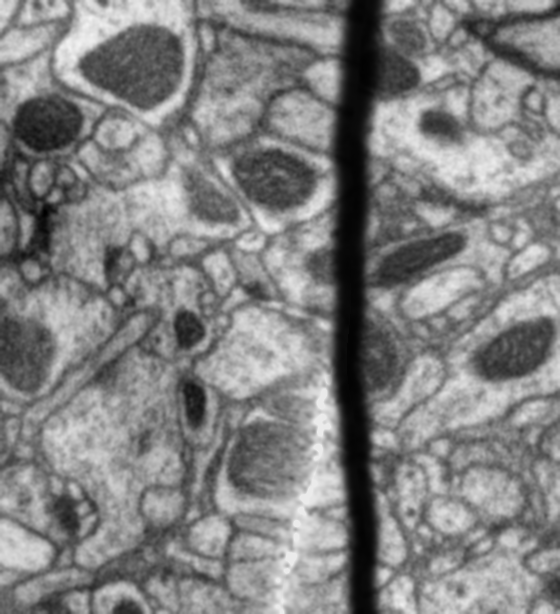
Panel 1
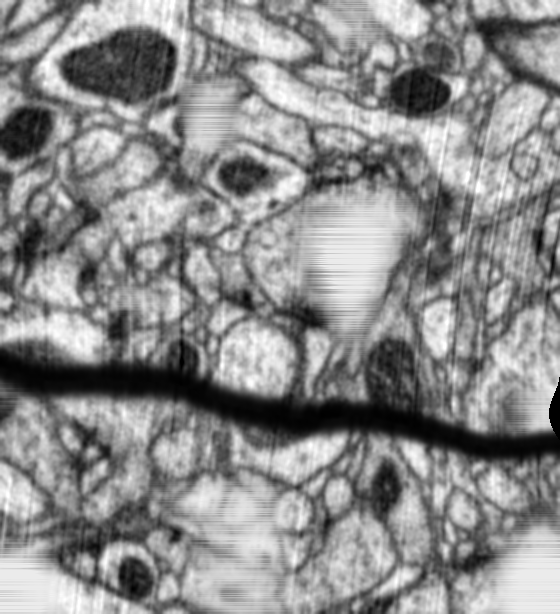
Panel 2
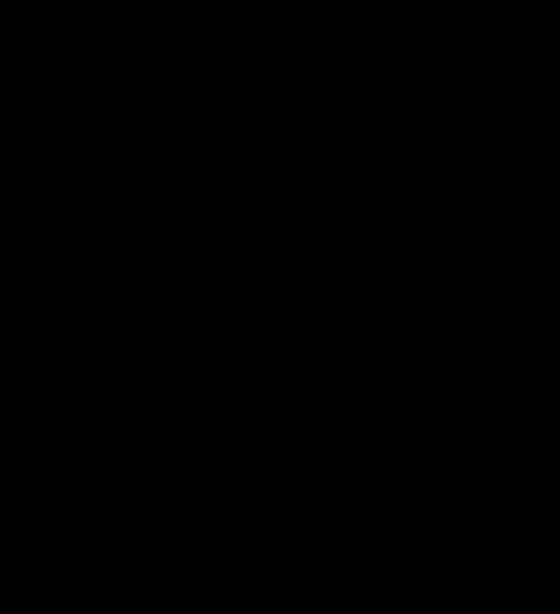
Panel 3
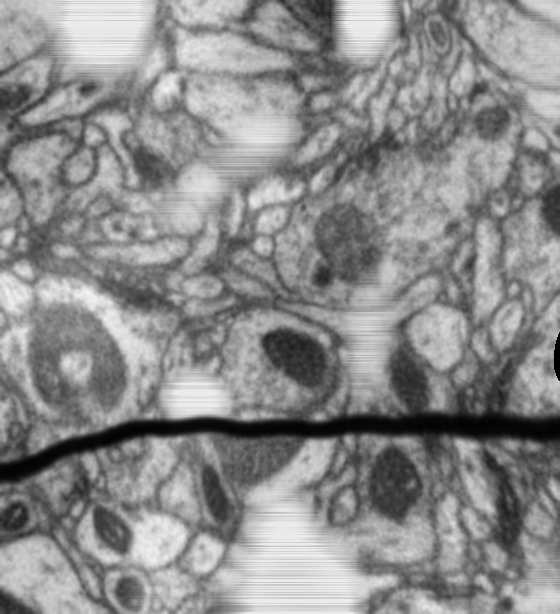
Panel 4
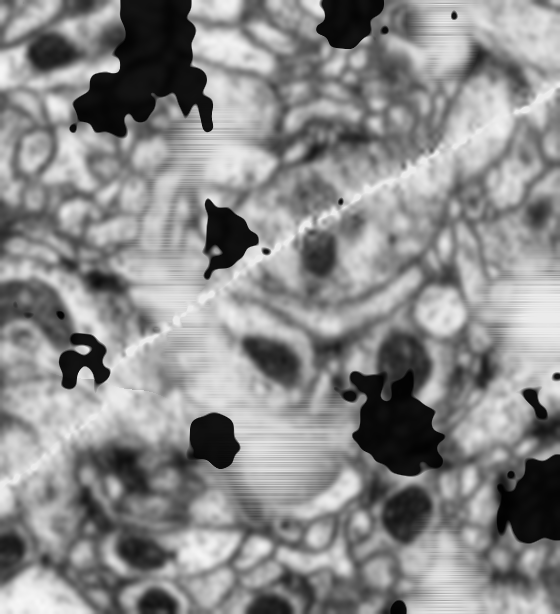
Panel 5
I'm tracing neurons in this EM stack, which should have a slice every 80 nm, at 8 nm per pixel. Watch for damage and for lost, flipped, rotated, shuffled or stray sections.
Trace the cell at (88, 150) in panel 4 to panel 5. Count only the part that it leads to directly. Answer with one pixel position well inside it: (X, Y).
(36, 150)

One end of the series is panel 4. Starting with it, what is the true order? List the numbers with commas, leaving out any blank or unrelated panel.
4, 5, 2, 1

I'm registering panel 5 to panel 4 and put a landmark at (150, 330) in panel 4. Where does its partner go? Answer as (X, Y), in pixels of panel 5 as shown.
(107, 309)

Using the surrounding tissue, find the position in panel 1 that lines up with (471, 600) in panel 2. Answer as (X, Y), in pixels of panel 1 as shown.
(447, 597)

